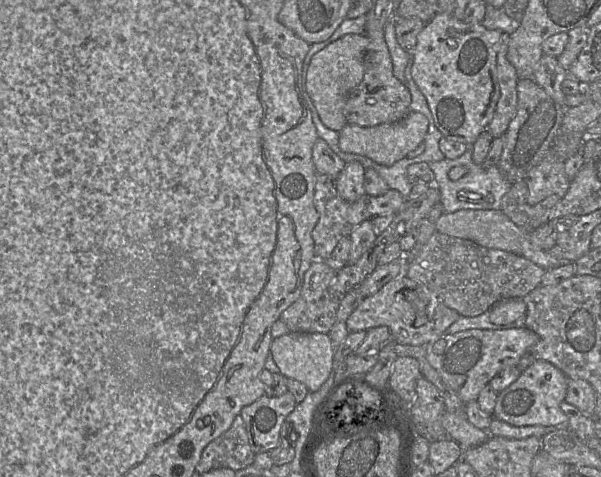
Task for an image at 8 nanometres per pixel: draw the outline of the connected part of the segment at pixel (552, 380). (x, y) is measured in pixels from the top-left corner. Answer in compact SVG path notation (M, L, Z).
M534 360L530 366L521 372L516 381L497 394L492 415L483 413L476 401L470 401L465 404L465 413L468 421L482 430L489 429L493 418L513 426L568 427L568 417L560 408L561 403L565 401L566 393L566 375L548 361Z

